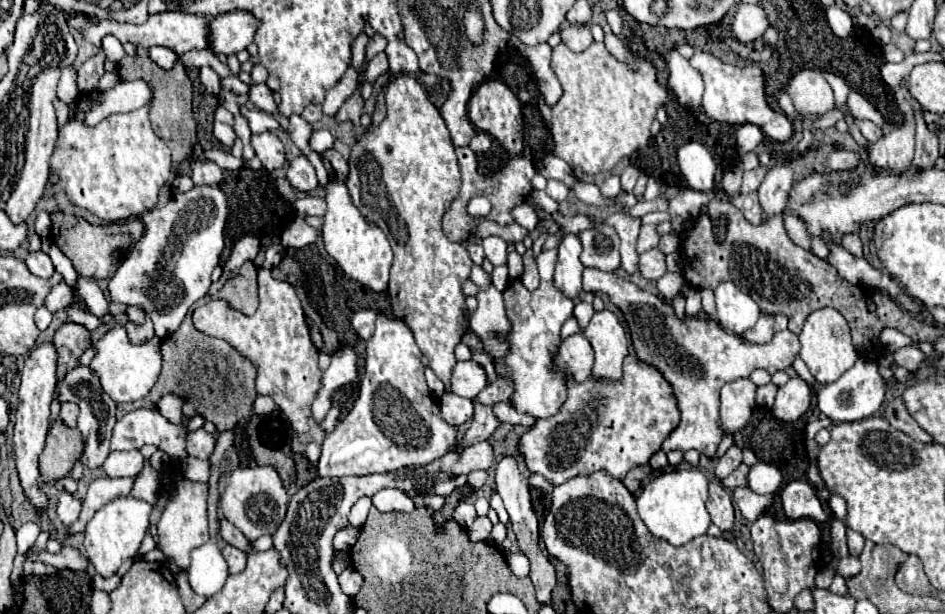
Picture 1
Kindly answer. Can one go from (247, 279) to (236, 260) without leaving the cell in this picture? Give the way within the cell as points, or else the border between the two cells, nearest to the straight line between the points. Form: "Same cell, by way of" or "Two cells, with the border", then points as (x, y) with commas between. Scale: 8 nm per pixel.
Two cells, with the border (213, 298), (229, 279), (233, 279), (233, 277), (240, 273), (240, 268), (245, 261), (253, 262)

